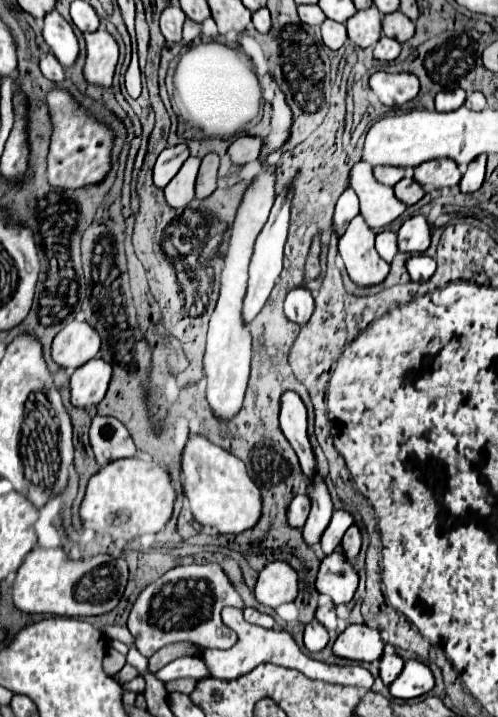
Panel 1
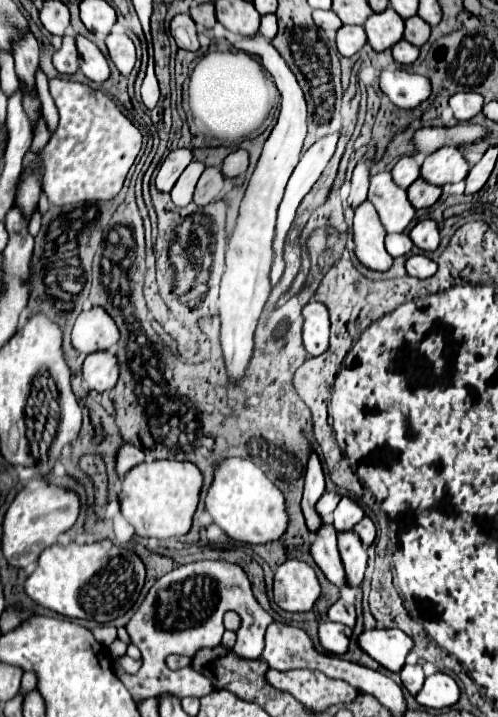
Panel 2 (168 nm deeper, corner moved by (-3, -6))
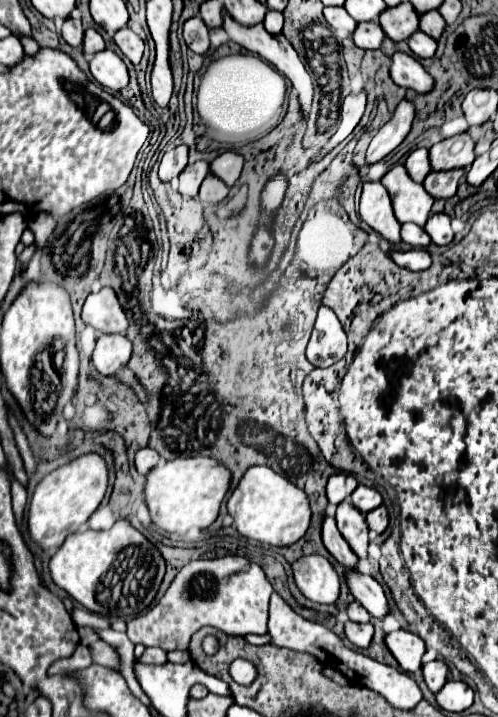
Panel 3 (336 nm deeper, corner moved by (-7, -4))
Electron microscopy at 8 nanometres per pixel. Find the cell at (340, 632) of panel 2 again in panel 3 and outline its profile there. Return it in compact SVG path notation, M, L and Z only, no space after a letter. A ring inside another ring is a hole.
M346 622L344 624L344 636L356 648L366 648L372 640L372 634L374 634L374 626L370 622L368 624L358 624L358 622Z

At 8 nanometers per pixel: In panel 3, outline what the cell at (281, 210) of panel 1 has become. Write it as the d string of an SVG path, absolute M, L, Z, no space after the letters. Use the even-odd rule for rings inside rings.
M360 92L356 96L348 96L342 104L342 114L340 114L340 126L338 130L334 132L334 136L320 148L320 152L310 160L310 164L318 164L320 160L324 160L324 156L328 152L332 152L340 142L344 142L352 132L354 128L358 126L362 114L364 114L364 106L366 106L366 94Z

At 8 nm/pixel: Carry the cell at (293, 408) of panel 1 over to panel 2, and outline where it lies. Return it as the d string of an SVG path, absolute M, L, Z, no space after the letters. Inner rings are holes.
M312 452L310 462L308 462L306 484L304 484L304 498L302 498L302 512L304 512L306 524L312 532L318 530L318 526L322 526L322 518L318 518L318 514L314 510L322 492L324 492L324 472L322 472L318 456Z

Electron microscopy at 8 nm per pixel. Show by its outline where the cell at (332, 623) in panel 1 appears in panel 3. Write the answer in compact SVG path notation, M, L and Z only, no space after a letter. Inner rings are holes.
M356 600L348 604L346 614L348 614L348 618L350 618L352 622L368 622L368 618L370 618L370 614L368 614Z

